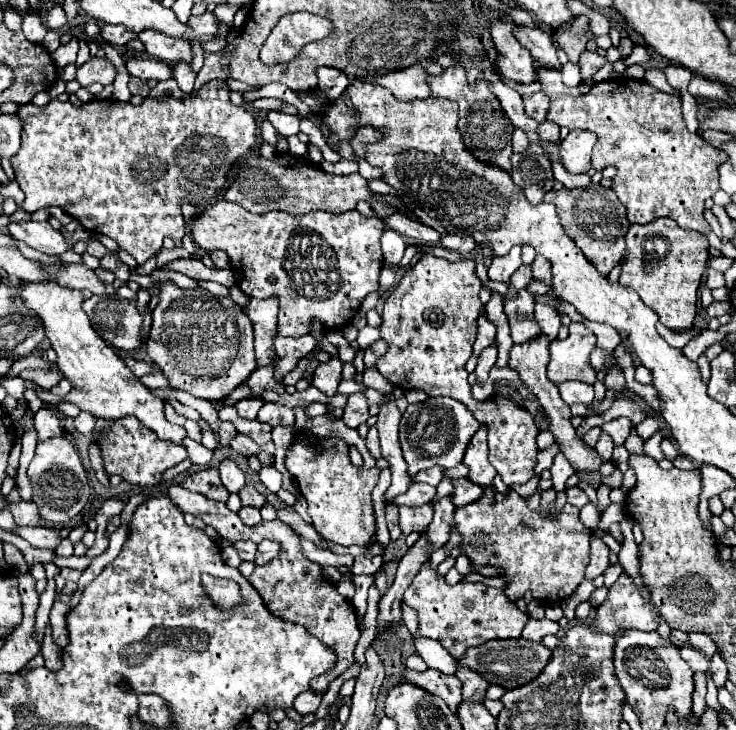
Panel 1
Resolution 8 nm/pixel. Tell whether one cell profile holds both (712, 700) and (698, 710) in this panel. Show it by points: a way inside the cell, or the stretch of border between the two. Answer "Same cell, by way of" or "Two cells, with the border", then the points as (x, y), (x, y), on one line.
Two cells, with the border (707, 674), (707, 687), (705, 699), (708, 707)

